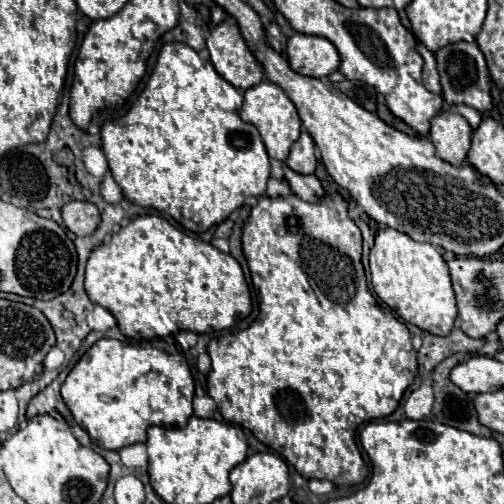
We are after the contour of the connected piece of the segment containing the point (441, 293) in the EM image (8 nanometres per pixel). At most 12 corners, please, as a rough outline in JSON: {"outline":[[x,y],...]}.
{"outline":[[394,228],[370,250],[370,282],[404,322],[454,328],[448,266]]}

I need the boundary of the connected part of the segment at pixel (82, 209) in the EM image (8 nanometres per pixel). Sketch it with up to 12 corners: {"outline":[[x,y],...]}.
{"outline":[[68,202],[62,218],[76,236],[90,236],[100,212],[90,202]]}

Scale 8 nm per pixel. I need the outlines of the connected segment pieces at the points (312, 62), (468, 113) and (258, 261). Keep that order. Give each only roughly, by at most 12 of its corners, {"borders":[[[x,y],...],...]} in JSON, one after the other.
{"borders":[[[296,32],[286,56],[294,72],[328,78],[340,66],[336,46]],[[460,104],[458,112],[474,130],[482,122],[482,114],[474,108]],[[340,194],[260,196],[208,394],[306,480],[416,372]]]}

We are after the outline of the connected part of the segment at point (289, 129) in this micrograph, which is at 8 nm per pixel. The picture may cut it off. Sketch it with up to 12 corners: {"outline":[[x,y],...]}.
{"outline":[[260,82],[244,92],[240,118],[268,156],[286,160],[302,122],[286,92]]}

